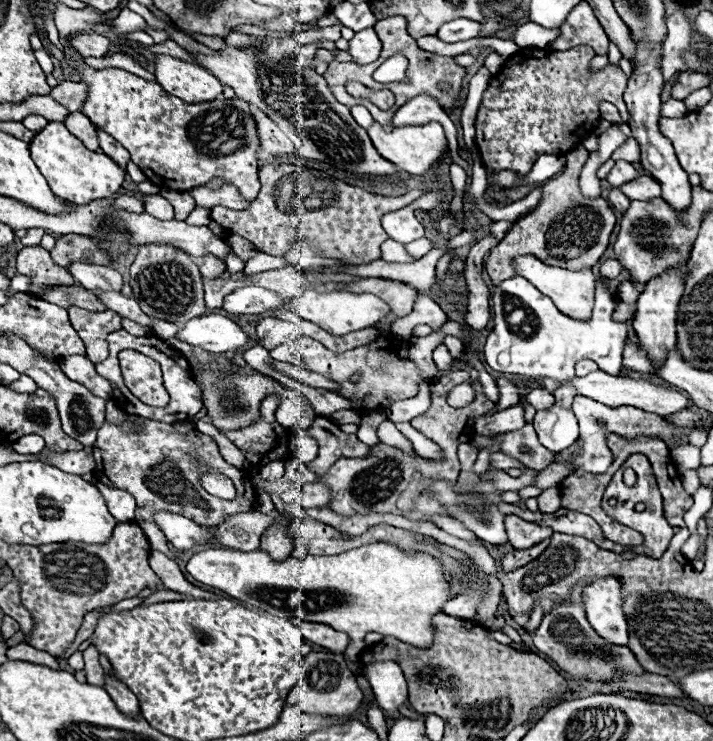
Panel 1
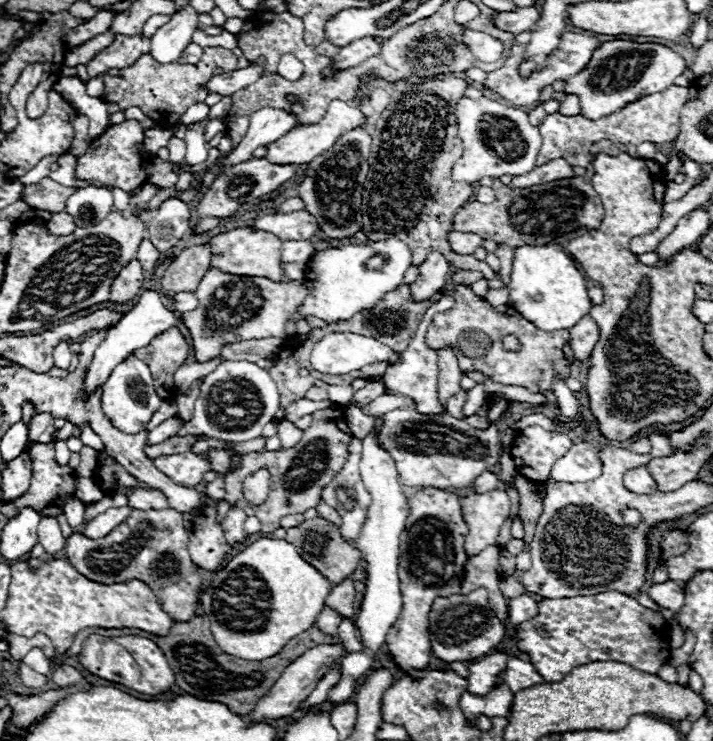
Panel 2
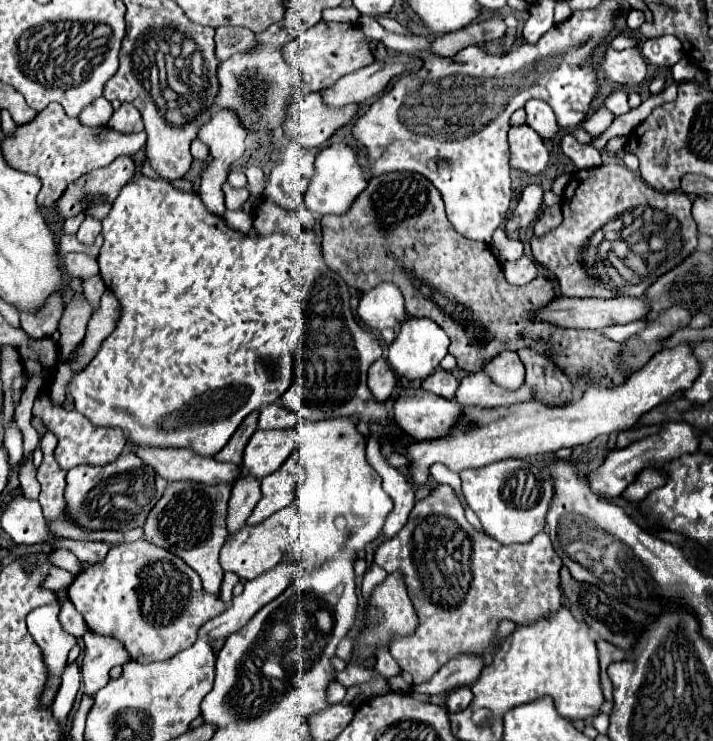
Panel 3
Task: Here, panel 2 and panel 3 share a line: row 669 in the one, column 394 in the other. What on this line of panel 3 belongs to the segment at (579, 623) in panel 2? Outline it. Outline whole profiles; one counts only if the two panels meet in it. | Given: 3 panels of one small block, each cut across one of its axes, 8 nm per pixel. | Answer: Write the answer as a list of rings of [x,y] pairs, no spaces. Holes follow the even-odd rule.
[[[436,484],[424,500],[416,502],[414,510],[406,526],[400,534],[384,540],[374,554],[374,564],[384,568],[388,574],[400,572],[408,590],[408,596],[414,604],[418,626],[412,634],[392,638],[390,640],[390,654],[402,668],[402,672],[412,674],[414,684],[422,684],[430,680],[448,660],[460,654],[472,654],[484,660],[484,664],[492,664],[494,652],[498,650],[496,642],[496,628],[502,620],[530,625],[544,616],[556,612],[562,606],[562,592],[560,592],[560,568],[562,560],[554,552],[550,538],[546,532],[536,534],[528,544],[500,544],[494,538],[476,532],[466,516],[464,508],[460,506],[452,486]]]

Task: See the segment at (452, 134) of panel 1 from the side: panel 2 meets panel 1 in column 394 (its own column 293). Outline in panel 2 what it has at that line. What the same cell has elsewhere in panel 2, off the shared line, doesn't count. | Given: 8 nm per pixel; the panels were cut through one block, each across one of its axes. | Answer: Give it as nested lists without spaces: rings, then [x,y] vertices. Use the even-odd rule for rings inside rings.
[[[260,108],[258,112],[254,112],[250,116],[250,130],[244,136],[244,140],[240,142],[240,146],[226,158],[226,166],[244,162],[250,158],[250,154],[264,144],[270,144],[274,140],[278,140],[280,136],[288,134],[292,128],[296,126],[296,116],[286,112],[286,110],[278,110],[278,108]]]

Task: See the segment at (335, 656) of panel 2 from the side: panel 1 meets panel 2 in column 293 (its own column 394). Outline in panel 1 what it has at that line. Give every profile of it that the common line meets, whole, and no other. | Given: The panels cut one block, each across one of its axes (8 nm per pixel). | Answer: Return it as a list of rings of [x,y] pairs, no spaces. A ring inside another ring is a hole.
[[[376,662],[366,668],[366,676],[374,690],[376,704],[384,712],[396,714],[400,706],[408,704],[406,680],[396,662]]]

